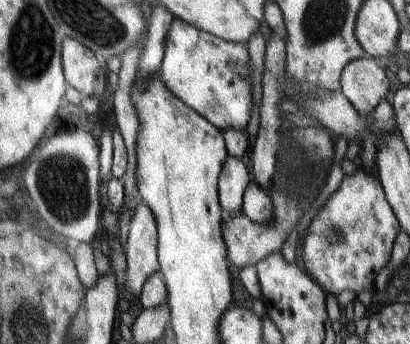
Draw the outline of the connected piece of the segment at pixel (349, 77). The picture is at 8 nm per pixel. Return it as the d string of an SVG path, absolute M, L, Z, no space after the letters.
M365 56L344 66L339 90L360 115L367 115L387 96L389 81L384 68Z

